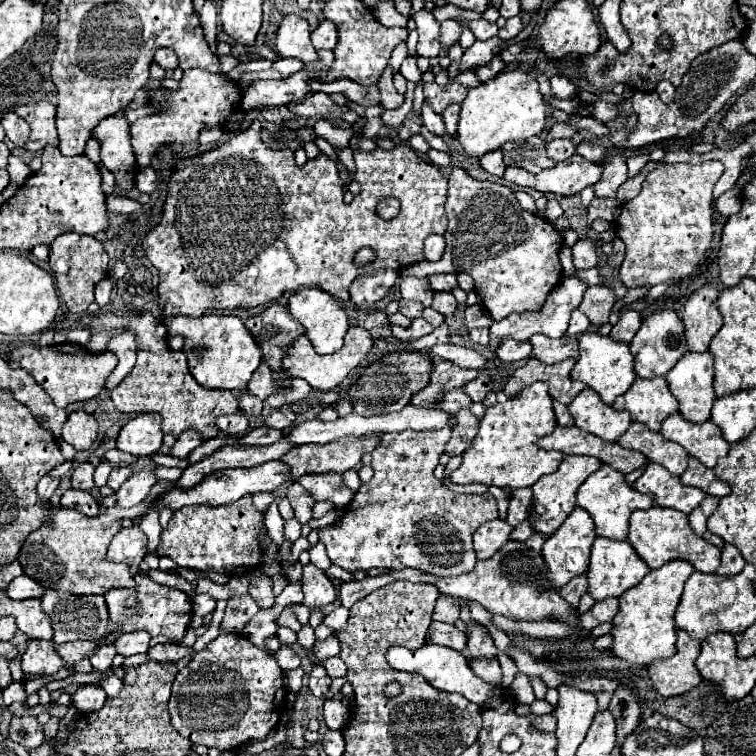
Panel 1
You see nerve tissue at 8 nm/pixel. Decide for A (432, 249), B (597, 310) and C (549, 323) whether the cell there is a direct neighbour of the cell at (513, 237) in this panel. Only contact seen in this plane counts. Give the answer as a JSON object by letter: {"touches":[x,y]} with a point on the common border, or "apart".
{"A":{"touches":[443,251]},"B":"apart","C":{"touches":[532,310]}}

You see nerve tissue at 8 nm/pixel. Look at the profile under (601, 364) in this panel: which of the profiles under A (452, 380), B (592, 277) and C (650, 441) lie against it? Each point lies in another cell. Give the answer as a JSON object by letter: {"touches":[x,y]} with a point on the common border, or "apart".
{"A":"apart","B":"apart","C":"apart"}

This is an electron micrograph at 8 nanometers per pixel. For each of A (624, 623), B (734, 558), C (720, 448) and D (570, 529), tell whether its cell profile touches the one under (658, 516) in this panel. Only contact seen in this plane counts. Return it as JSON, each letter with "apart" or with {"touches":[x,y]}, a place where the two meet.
{"A":{"touches":[674,560]},"B":{"touches":[720,561]},"C":"apart","D":"apart"}

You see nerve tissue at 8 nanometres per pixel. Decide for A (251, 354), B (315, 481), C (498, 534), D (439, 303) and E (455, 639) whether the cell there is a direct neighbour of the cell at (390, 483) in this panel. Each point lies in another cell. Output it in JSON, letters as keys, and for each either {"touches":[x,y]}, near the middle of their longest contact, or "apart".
{"A":"apart","B":{"touches":[350,500]},"C":{"touches":[473,535]},"D":"apart","E":"apart"}

